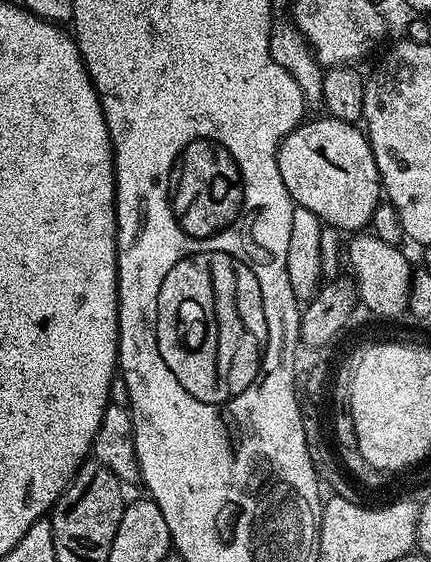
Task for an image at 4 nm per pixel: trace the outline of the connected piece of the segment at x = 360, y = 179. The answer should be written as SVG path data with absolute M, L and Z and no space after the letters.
M323 119L301 122L290 135L285 136L276 152L278 174L282 174L282 182L286 182L286 190L292 196L293 205L308 208L319 218L321 225L344 234L356 234L371 225L374 210L382 202L382 185L378 166L374 162L372 143L356 124Z

